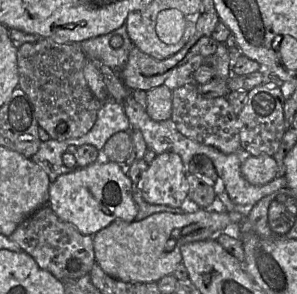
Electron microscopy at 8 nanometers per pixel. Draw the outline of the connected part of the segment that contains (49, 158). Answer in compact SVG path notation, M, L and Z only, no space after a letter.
M49 139L41 142L38 151L30 158L47 173L51 183L58 176L73 172L78 168L68 168L62 162L62 155L69 146L69 140Z

